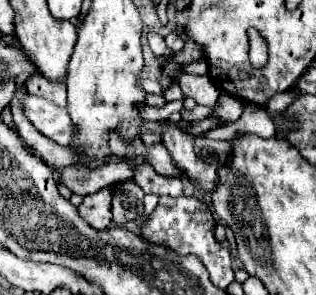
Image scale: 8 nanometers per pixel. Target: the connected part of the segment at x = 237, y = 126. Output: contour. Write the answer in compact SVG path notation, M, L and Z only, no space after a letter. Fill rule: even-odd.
M246 104L244 114L236 122L208 130L204 136L210 140L234 140L236 136L244 136L244 134L270 138L272 134L276 134L276 126L262 108L258 108L256 104Z

